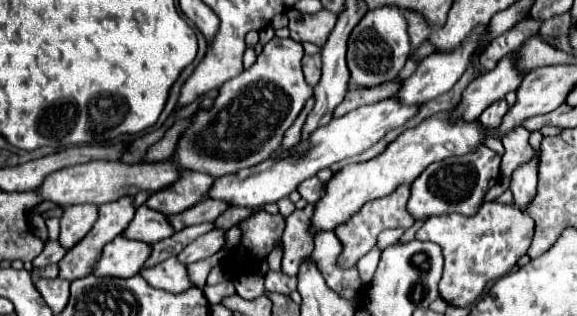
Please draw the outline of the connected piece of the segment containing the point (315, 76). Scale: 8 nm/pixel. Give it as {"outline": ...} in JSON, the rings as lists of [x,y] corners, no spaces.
{"outline":[[[305,55],[303,57],[303,73],[305,73],[305,79],[311,87],[317,85],[317,81],[321,77],[321,57],[319,55]]]}

